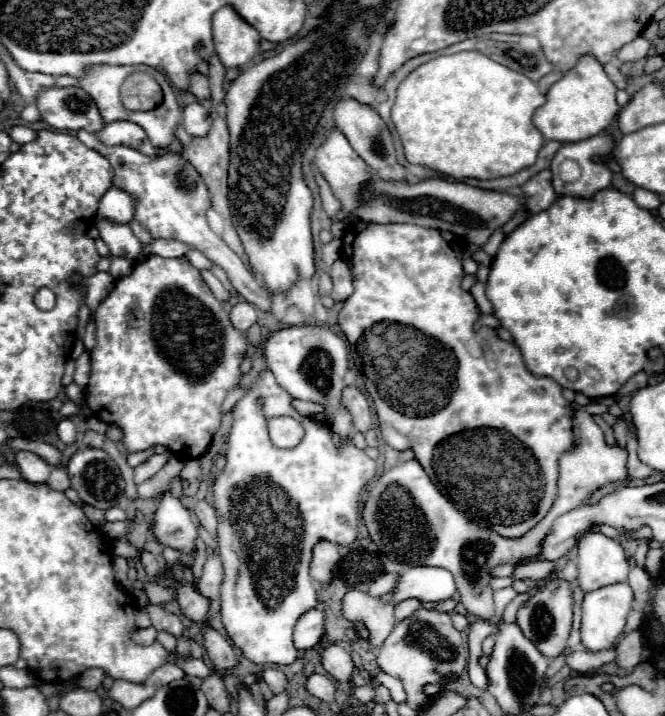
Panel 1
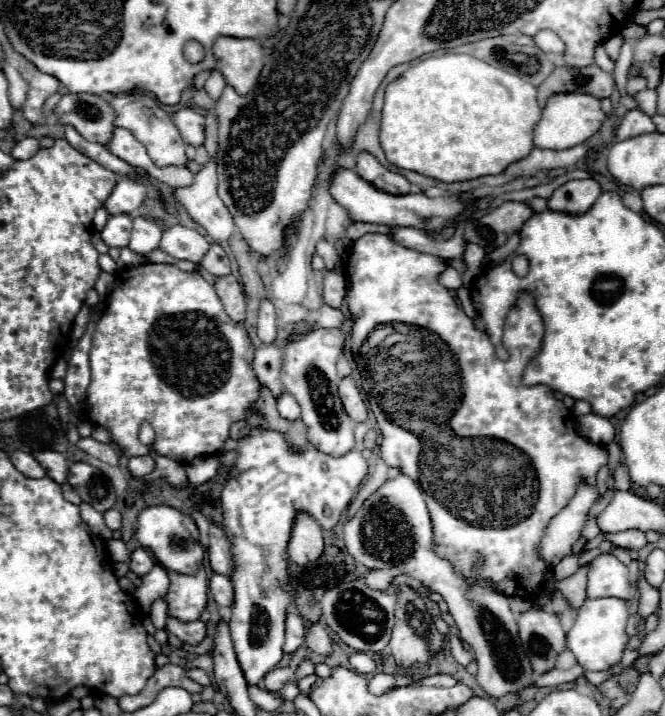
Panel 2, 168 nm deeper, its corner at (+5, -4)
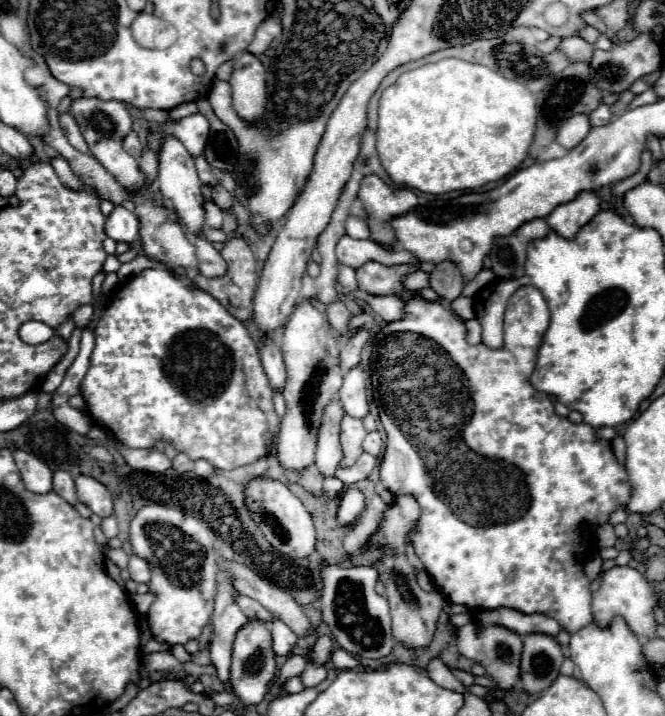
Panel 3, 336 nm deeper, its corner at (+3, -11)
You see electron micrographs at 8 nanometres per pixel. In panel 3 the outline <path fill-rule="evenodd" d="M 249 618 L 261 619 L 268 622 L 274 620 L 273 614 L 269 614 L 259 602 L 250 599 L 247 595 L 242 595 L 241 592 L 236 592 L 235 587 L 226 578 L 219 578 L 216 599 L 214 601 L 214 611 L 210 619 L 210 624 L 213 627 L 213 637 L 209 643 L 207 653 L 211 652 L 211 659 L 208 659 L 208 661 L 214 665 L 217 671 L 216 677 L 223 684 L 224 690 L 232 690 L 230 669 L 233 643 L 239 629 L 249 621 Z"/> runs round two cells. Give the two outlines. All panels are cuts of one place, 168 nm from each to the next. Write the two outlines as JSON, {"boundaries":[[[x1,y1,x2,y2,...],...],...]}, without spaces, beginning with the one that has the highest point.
{"boundaries":[[[219,578,214,611,210,624,213,637,209,643,207,653,211,652,212,663,217,671,216,677,223,684,224,690,232,690,230,683,232,648,239,629,249,621,239,606,234,602,235,587,226,578]],[[234,592,234,602,248,618,256,618,268,622,274,620,273,614,269,614,259,602,250,599,247,595,242,595,241,592]]]}

